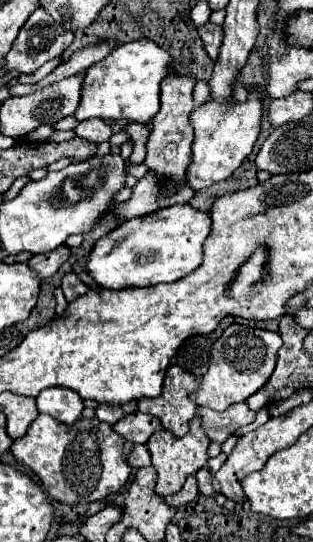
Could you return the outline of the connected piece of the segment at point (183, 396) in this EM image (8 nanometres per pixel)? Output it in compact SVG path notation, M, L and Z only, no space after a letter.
M171 365L165 375L163 393L157 399L141 399L139 411L159 417L161 425L177 437L189 431L189 419L197 413L197 405L189 399L189 393L199 387L193 373L179 365Z

